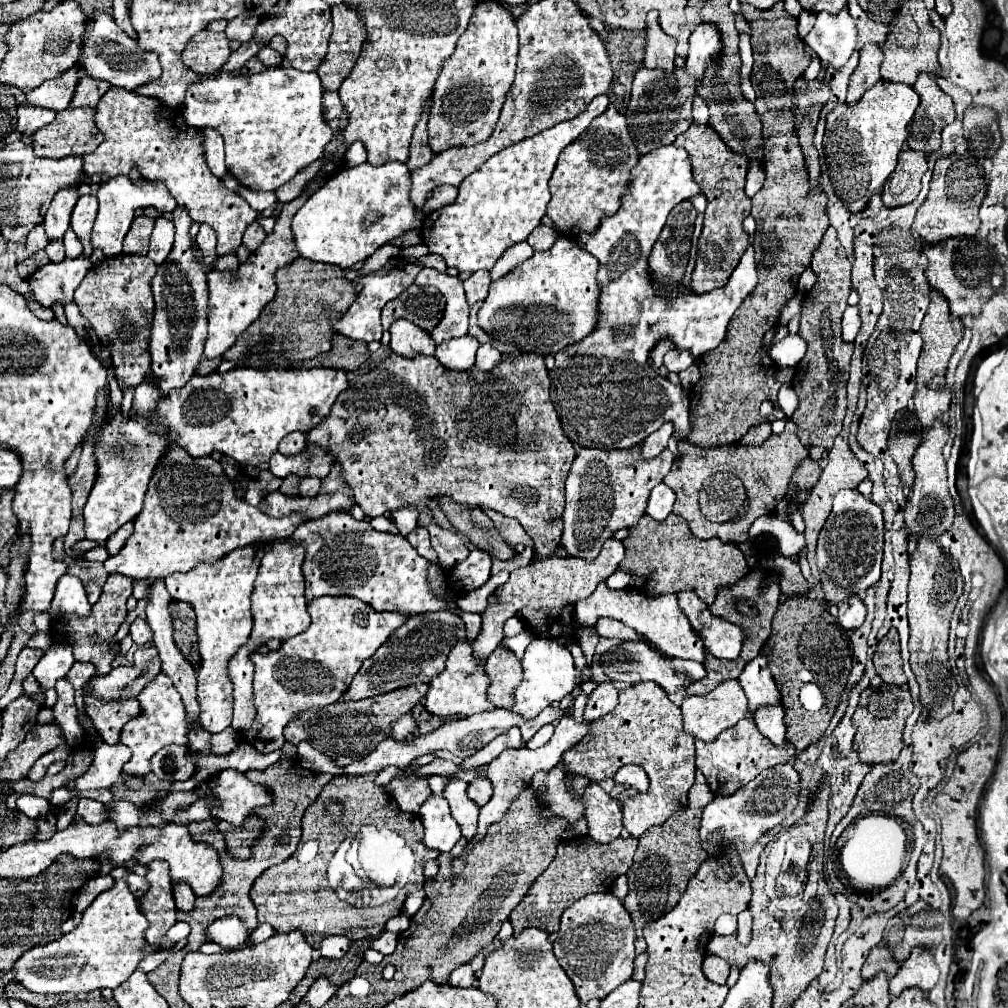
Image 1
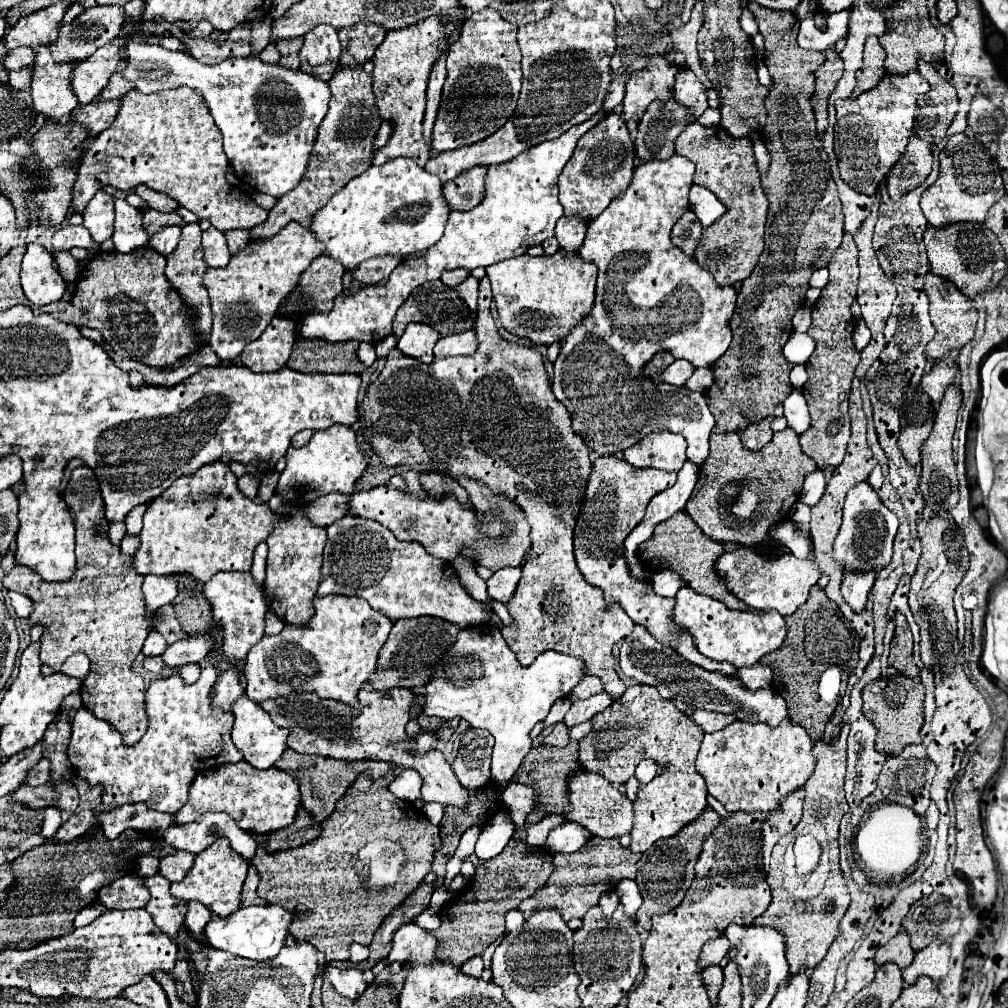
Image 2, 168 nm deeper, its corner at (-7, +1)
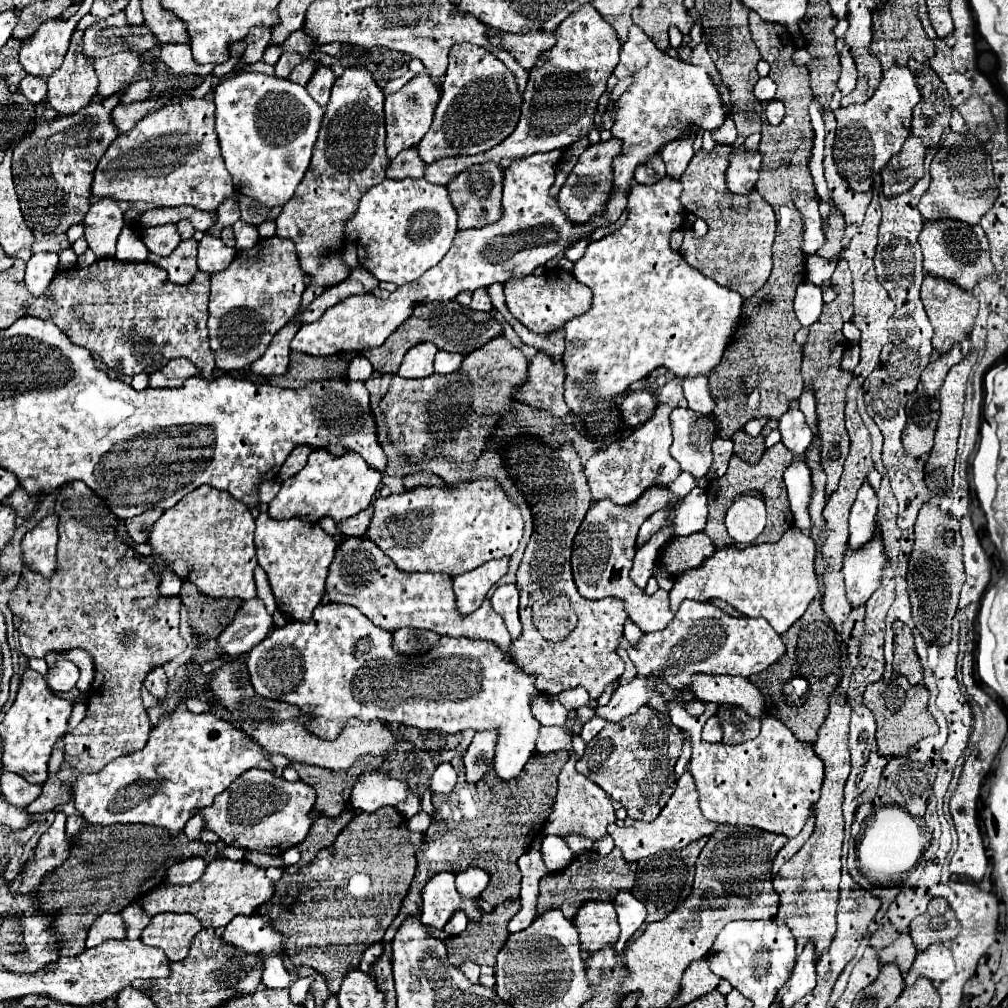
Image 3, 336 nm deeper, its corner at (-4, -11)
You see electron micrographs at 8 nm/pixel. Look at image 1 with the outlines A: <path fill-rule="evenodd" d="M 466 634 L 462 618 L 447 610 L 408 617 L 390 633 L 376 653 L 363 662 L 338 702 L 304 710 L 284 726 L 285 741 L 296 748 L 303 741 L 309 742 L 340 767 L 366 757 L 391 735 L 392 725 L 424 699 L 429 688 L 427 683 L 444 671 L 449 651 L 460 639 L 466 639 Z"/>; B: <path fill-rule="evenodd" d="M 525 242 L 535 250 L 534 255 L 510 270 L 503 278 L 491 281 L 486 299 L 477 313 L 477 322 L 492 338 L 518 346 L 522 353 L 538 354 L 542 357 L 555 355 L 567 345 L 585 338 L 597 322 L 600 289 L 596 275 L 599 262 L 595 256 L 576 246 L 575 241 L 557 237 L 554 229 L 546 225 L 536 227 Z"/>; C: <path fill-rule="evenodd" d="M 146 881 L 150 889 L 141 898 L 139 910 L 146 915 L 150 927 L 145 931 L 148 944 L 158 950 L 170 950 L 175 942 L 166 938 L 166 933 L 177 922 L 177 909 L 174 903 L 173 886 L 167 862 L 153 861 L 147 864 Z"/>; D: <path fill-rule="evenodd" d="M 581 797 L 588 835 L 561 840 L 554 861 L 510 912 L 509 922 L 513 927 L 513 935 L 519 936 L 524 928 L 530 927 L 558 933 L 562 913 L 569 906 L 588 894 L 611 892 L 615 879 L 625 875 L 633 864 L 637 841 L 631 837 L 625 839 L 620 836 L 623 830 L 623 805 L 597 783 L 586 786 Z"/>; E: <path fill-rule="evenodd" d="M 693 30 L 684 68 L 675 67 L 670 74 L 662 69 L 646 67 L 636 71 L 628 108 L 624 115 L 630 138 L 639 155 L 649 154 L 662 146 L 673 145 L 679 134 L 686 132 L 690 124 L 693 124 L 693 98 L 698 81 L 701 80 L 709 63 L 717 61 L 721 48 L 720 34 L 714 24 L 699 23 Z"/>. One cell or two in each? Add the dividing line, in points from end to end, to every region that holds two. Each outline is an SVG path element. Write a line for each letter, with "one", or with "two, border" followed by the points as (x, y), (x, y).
A: two, border (426, 684), (410, 684), (371, 697), (339, 701)
B: two, border (557, 237), (550, 247), (535, 251)
C: one
D: two, border (588, 835), (602, 843), (606, 843), (619, 836)
E: one

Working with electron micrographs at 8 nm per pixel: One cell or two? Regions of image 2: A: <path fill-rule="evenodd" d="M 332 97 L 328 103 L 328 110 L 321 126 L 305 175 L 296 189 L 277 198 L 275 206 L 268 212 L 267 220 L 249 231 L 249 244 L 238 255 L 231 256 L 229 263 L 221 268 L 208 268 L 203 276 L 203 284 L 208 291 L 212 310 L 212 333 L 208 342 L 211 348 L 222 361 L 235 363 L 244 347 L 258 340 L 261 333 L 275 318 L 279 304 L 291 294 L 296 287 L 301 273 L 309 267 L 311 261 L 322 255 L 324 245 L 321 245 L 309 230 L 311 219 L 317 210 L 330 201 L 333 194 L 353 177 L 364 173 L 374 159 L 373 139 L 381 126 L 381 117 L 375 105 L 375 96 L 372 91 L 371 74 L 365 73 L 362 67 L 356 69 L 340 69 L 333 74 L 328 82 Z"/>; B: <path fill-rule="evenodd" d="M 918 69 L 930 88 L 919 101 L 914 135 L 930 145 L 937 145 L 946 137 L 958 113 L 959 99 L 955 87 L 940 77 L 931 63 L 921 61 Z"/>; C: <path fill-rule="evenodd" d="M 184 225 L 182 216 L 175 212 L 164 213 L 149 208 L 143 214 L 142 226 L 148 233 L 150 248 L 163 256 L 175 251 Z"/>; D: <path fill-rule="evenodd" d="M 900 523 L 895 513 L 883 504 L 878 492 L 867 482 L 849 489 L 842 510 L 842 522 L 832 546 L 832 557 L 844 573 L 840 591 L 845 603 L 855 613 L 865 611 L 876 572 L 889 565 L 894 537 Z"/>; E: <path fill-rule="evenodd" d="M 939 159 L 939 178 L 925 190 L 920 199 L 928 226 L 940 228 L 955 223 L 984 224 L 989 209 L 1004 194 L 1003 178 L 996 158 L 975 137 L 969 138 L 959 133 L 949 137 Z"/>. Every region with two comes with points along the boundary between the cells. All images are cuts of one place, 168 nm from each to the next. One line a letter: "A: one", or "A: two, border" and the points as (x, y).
A: two, border (307, 227), (291, 220), (271, 236), (250, 240)
B: one
C: two, border (181, 227), (174, 224), (165, 226), (149, 239)
D: two, border (875, 572), (869, 570), (866, 572), (848, 572), (844, 574)
E: one

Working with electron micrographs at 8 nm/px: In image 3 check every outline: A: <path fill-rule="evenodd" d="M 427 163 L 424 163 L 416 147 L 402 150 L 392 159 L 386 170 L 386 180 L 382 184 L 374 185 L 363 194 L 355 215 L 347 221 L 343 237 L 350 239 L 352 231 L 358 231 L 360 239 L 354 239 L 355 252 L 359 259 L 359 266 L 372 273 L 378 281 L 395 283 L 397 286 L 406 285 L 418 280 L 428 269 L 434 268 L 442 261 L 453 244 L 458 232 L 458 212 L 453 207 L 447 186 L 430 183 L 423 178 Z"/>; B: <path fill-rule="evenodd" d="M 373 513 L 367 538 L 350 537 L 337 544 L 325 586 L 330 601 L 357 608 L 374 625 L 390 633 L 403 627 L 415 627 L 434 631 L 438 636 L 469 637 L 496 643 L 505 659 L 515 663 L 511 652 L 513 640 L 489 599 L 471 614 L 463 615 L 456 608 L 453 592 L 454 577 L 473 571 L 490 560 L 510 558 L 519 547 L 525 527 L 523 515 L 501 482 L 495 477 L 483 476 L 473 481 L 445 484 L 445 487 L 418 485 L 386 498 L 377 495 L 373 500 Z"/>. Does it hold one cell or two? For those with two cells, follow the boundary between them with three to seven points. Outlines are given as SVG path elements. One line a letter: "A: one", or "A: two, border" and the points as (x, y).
A: two, border (386, 178), (404, 178), (422, 178)
B: two, border (367, 538), (369, 537), (397, 568), (406, 572), (444, 572), (452, 578)

